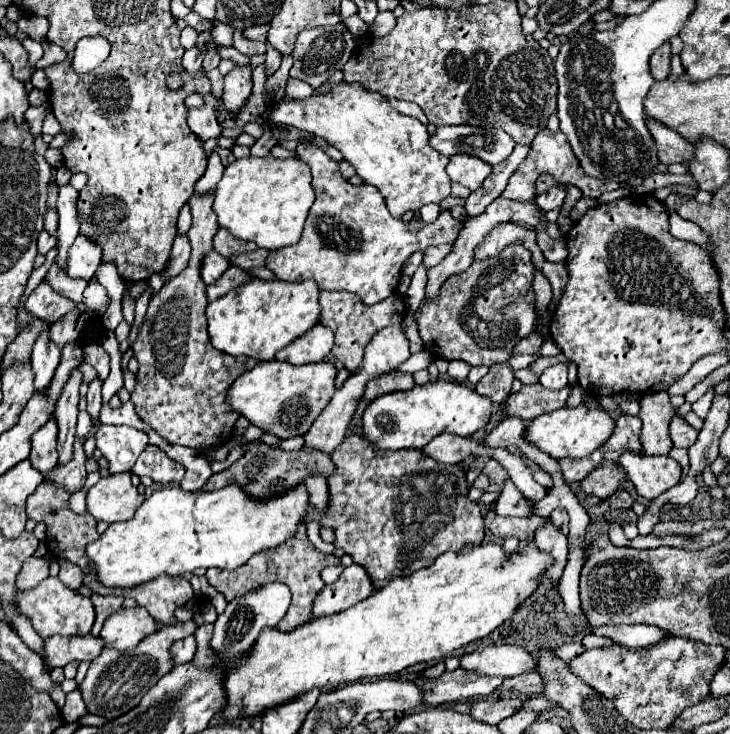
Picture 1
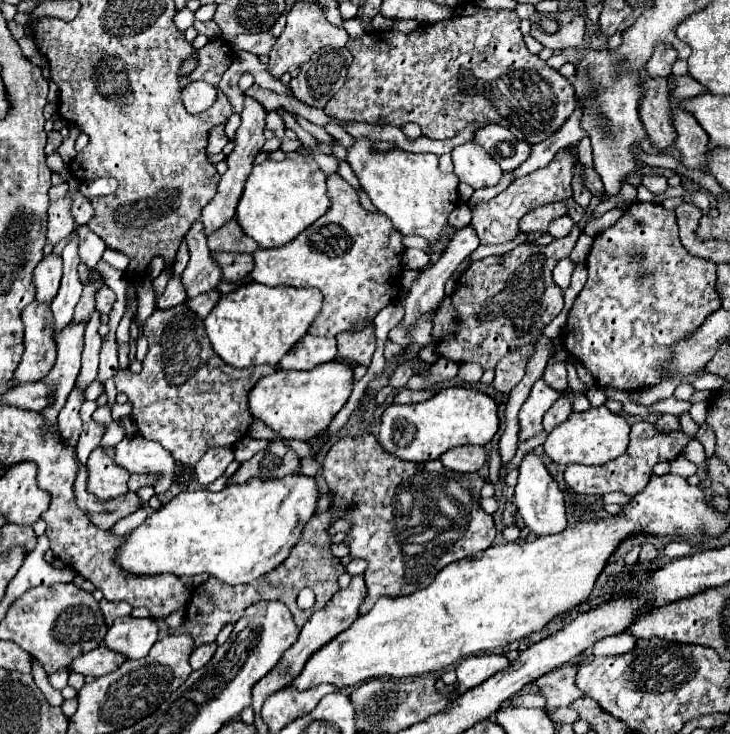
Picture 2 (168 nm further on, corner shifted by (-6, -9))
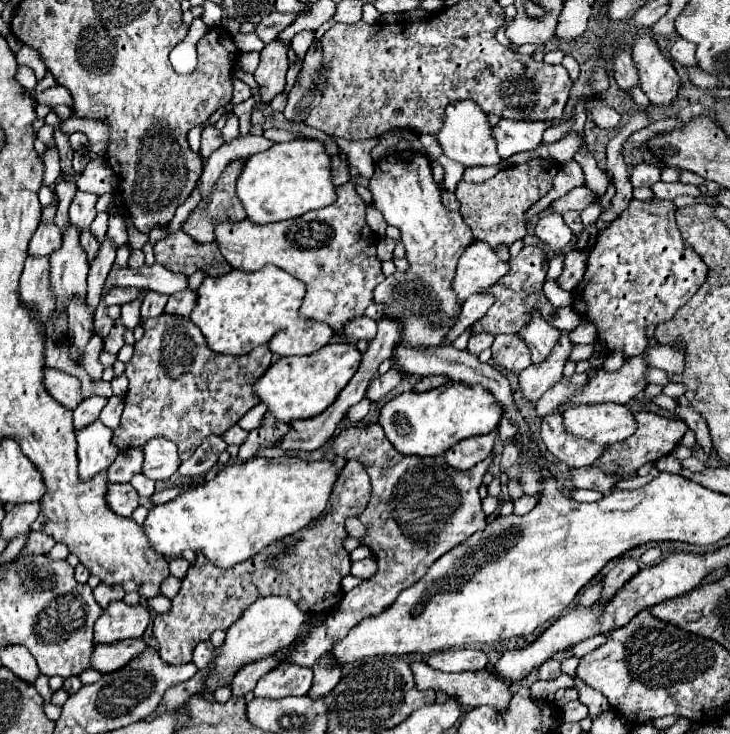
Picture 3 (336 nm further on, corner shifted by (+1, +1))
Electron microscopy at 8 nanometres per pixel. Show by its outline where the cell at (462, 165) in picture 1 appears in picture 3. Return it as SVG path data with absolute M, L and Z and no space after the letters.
M454 101L446 107L444 111L444 123L438 133L432 135L438 145L442 147L444 155L452 161L462 163L464 167L470 165L496 165L500 163L494 137L492 137L492 127L488 123L488 115L474 103L474 101Z

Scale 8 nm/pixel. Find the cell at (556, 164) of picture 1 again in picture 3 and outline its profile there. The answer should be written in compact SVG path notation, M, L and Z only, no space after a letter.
M532 159L522 165L504 167L498 175L484 183L466 183L460 181L456 185L456 199L460 201L460 213L464 223L472 229L474 239L486 241L490 247L500 243L512 243L524 237L526 219L524 213L542 199L552 189L552 179L556 177L558 169L546 159Z

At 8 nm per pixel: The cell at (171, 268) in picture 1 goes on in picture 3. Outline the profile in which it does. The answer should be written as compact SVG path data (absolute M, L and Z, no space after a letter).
M148 291L146 297L144 297L144 301L142 301L142 307L140 307L142 319L150 319L150 317L162 315L162 313L164 313L164 307L166 307L166 301L168 301L166 295Z

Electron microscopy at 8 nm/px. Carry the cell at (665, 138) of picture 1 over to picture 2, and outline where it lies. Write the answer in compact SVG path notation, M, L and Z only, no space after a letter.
M667 79L645 81L645 95L641 99L639 113L649 133L649 139L659 153L665 153L667 149L675 147L677 141L677 131L671 123L669 107L671 107L671 97L669 97Z

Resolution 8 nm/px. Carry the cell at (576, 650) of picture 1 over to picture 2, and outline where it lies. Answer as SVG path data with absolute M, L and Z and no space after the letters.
M565 663L557 671L551 671L549 675L543 675L535 685L539 687L539 693L547 699L547 709L565 707L571 705L577 697L583 697L583 693L575 685L575 673L579 669L579 663Z

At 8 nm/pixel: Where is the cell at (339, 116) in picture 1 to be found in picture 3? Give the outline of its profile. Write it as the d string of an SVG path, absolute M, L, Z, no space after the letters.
M410 151L398 153L398 157L398 165L384 165L386 161L376 163L368 189L384 221L400 229L410 269L388 275L378 289L374 289L374 303L384 305L384 317L398 317L398 321L402 321L402 341L398 341L398 345L416 349L438 347L456 325L462 309L462 301L452 291L452 279L460 255L472 243L472 233L458 211L448 211L442 205L430 161Z

